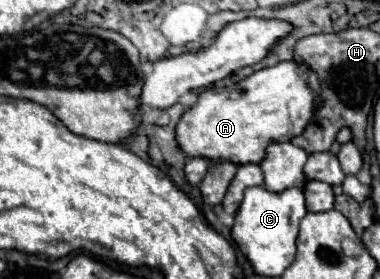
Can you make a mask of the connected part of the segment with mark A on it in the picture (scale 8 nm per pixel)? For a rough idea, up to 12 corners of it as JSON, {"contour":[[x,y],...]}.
{"contour":[[297,61],[209,87],[177,123],[187,157],[259,163],[305,129],[317,75]]}

